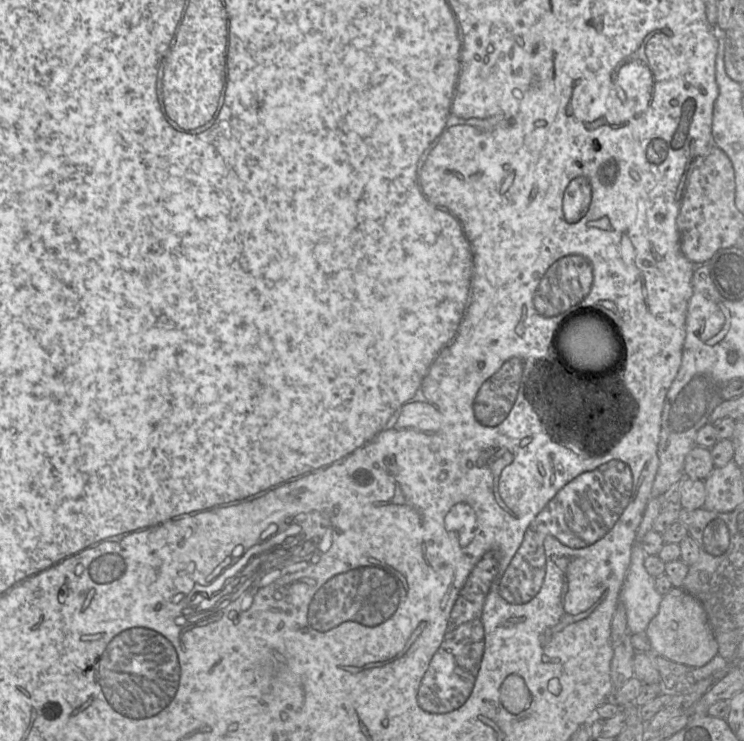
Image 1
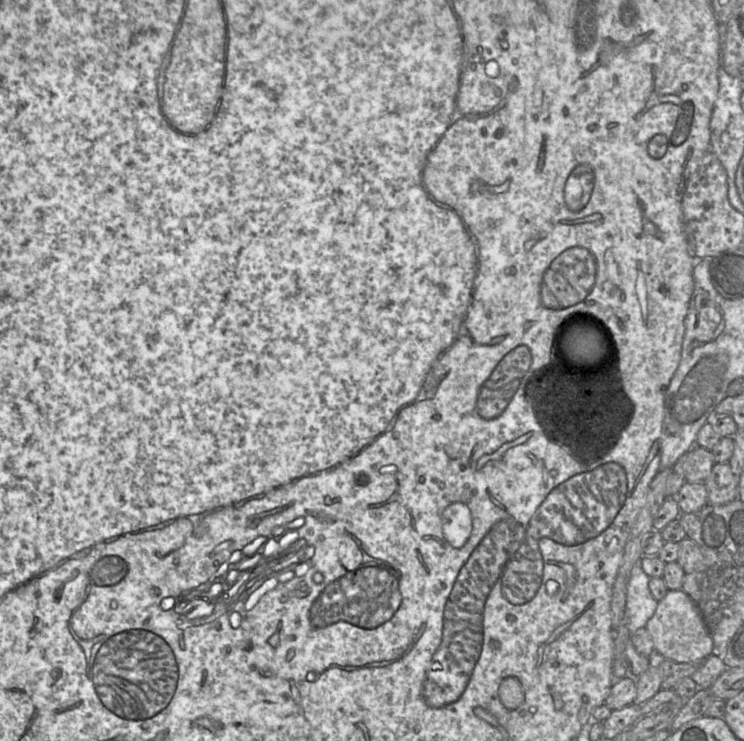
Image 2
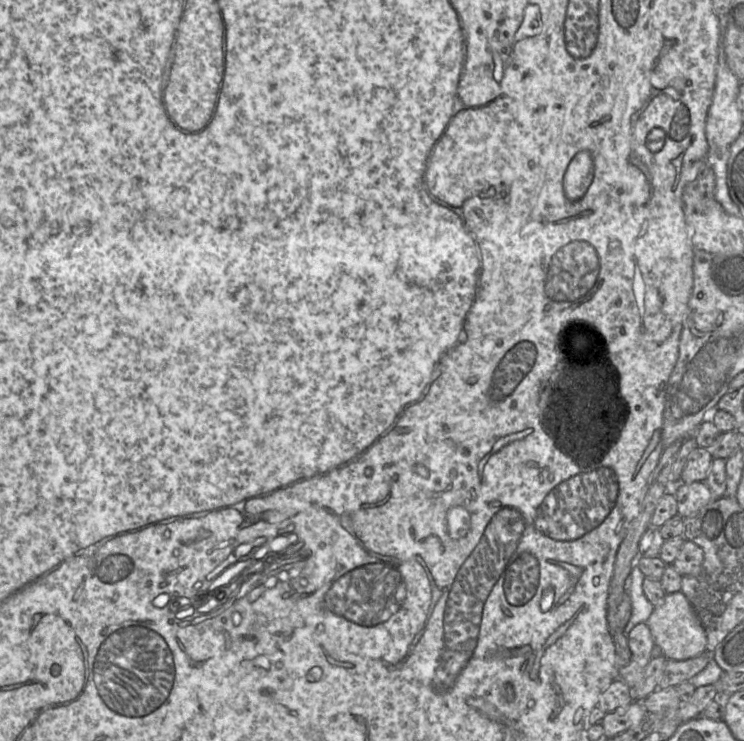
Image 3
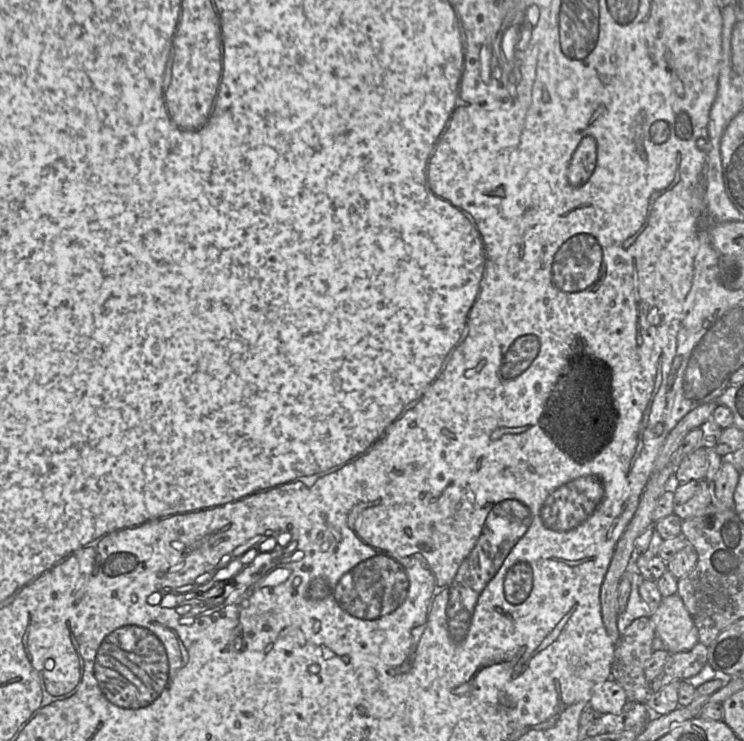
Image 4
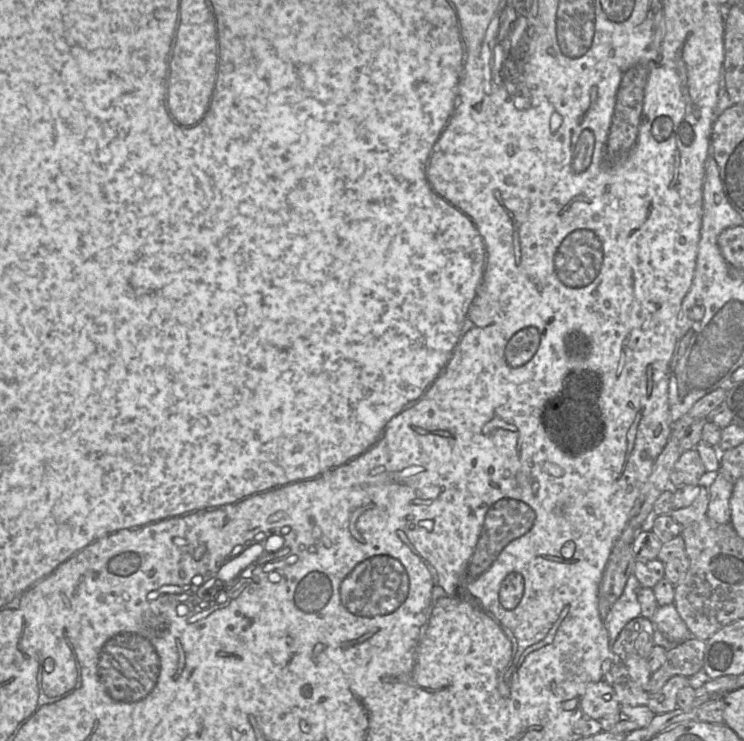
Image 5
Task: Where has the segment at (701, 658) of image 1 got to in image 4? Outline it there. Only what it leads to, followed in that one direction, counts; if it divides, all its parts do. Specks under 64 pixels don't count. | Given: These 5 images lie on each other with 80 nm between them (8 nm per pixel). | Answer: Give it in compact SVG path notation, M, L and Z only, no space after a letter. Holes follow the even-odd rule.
M676 593L663 597L654 613L651 613L655 636L659 636L670 653L692 649L698 642L698 629Z

